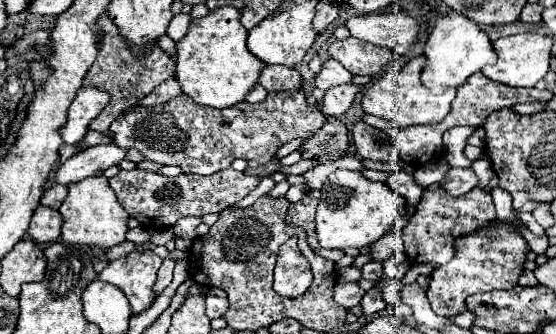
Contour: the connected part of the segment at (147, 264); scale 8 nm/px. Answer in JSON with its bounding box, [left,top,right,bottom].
[99,250,163,314]

